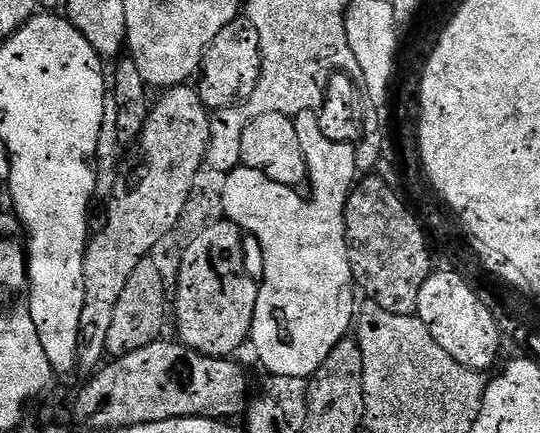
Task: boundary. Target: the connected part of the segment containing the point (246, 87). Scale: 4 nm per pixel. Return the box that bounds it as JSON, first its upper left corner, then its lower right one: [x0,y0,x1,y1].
[198,17,260,113]

